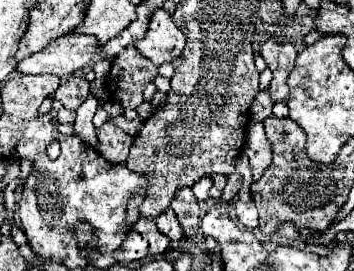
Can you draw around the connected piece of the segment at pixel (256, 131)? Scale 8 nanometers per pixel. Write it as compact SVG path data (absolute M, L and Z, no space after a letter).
M250 122L248 124L248 132L246 132L246 146L244 146L244 154L250 160L250 170L252 170L252 182L260 178L260 174L264 174L266 166L272 160L272 146L268 144L268 138L264 134L264 126Z

